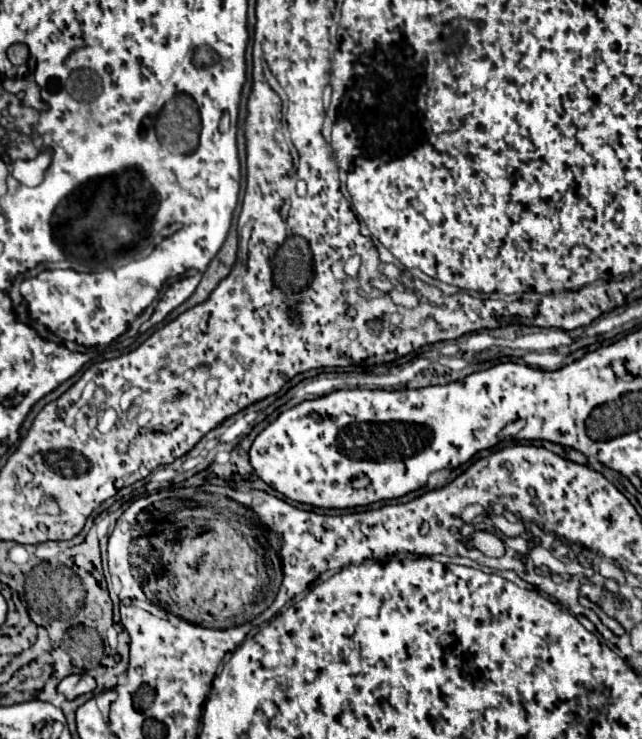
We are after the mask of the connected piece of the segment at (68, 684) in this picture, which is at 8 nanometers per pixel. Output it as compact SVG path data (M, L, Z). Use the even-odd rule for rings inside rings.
M69 675L59 683L59 693L63 693L67 699L75 699L81 693L91 693L97 687L95 679L91 675Z

